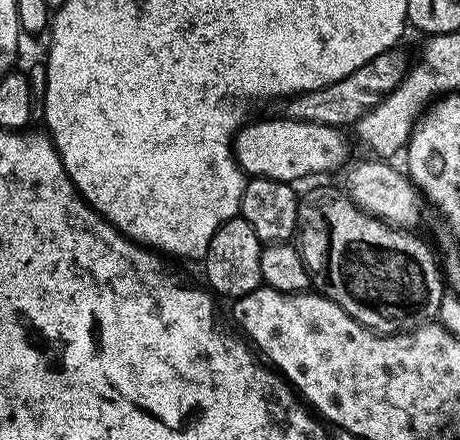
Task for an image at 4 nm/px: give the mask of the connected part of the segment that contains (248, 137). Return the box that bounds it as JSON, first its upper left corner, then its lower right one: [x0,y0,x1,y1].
[235,119,351,182]

